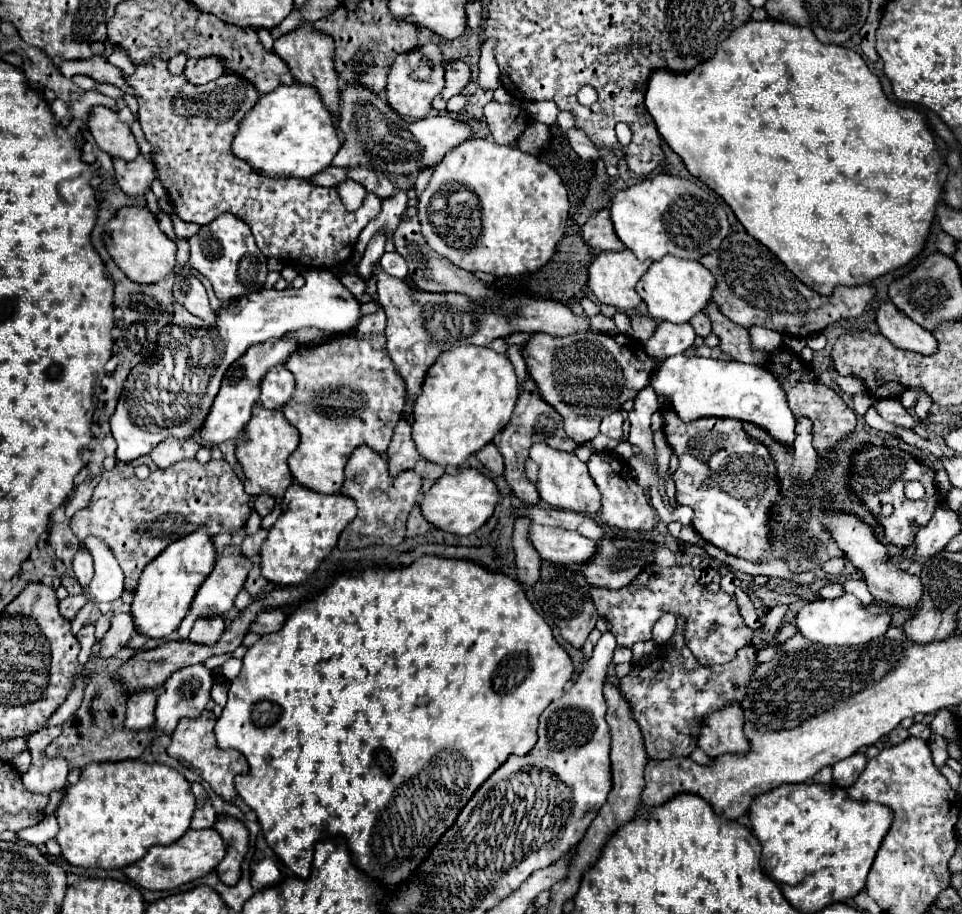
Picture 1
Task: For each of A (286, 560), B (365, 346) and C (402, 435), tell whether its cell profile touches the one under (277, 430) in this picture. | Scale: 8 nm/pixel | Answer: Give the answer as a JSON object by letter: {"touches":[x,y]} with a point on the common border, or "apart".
{"A":{"touches":[286,489]},"B":{"touches":[298,443]},"C":"apart"}

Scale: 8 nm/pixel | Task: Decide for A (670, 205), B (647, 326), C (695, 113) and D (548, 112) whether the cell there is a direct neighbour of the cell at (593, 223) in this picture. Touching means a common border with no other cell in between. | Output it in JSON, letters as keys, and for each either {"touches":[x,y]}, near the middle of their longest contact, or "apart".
{"A":{"touches":[614,228]},"B":"apart","C":"apart","D":"apart"}

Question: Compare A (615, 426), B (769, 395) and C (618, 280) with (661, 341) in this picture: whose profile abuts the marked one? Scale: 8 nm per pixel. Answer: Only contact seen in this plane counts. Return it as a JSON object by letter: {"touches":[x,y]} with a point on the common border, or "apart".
{"A":"apart","B":{"touches":[671,355]},"C":"apart"}

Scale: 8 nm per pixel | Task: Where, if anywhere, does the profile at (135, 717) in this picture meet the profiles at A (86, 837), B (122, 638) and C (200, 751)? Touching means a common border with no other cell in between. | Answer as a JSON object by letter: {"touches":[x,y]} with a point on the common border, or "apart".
{"A":"apart","B":"apart","C":"apart"}

